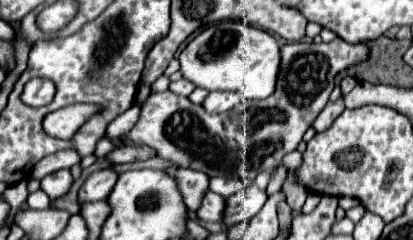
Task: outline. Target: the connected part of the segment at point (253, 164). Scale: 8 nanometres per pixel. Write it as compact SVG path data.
M336 37L332 43L286 43L280 47L280 71L276 79L276 91L258 101L242 101L228 113L210 115L202 105L194 105L188 97L174 95L172 91L164 93L150 93L150 97L144 101L138 123L122 137L112 139L114 147L120 147L124 139L156 147L158 157L168 159L180 167L190 167L196 171L206 171L208 177L240 177L244 181L254 181L254 177L262 169L276 167L282 157L298 147L302 141L306 129L314 123L318 113L328 103L328 97L334 89L334 77L338 71L346 69L352 63L358 63L360 59L366 59L368 47L364 45L350 45L344 39Z

